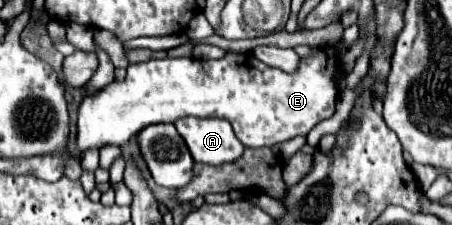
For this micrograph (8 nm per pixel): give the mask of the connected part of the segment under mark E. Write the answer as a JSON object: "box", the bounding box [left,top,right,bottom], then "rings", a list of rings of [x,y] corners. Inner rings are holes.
{"box":[78,47,340,151],"rings":[[[312,47],[308,57],[302,57],[294,73],[282,73],[254,59],[250,53],[226,53],[222,59],[156,59],[142,65],[130,65],[122,83],[110,83],[94,99],[86,97],[78,109],[78,151],[114,143],[124,145],[132,135],[152,123],[174,123],[180,117],[222,117],[232,123],[236,137],[246,147],[278,145],[296,135],[308,135],[314,125],[334,115],[338,97],[336,77],[340,75],[340,59],[334,47]]]}

